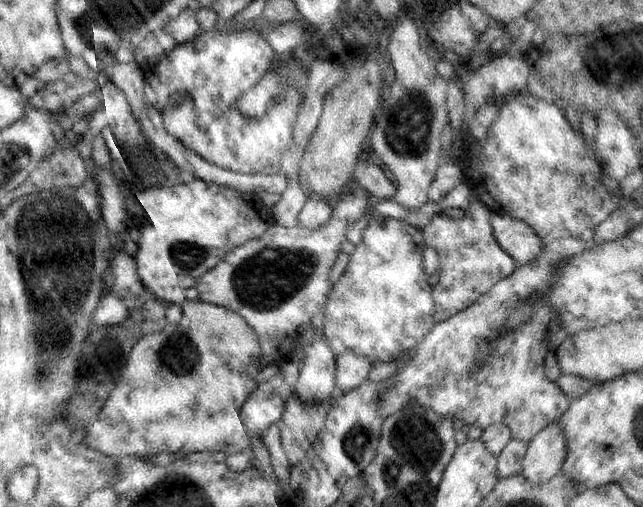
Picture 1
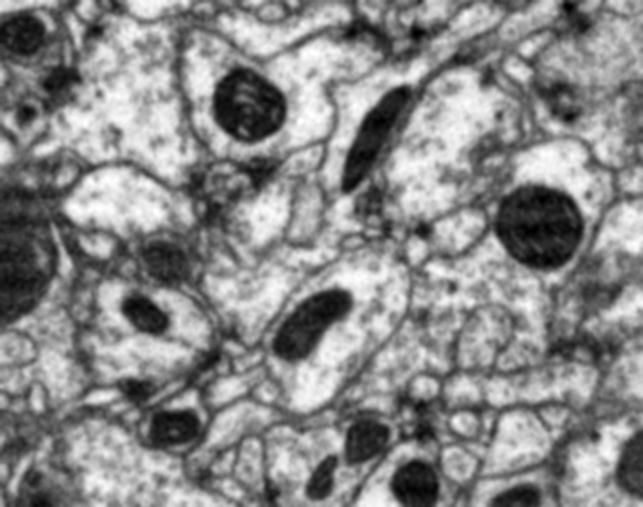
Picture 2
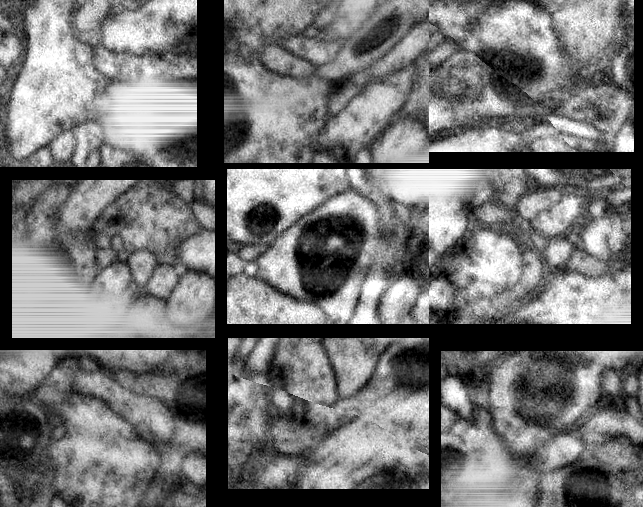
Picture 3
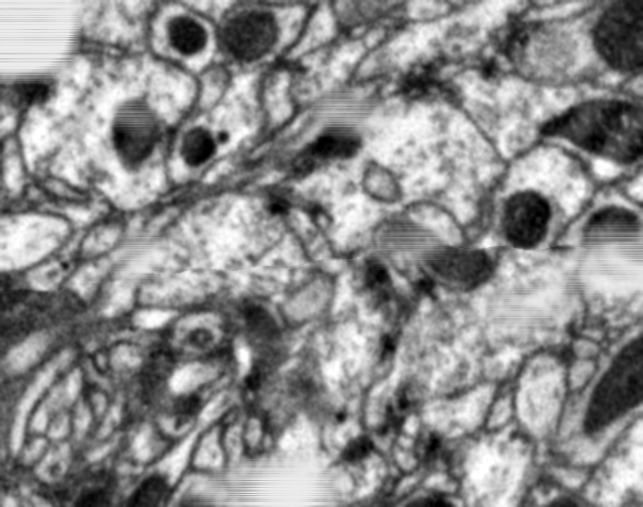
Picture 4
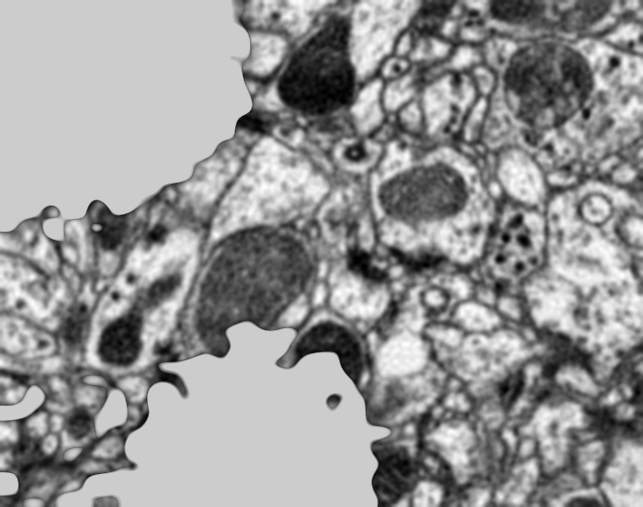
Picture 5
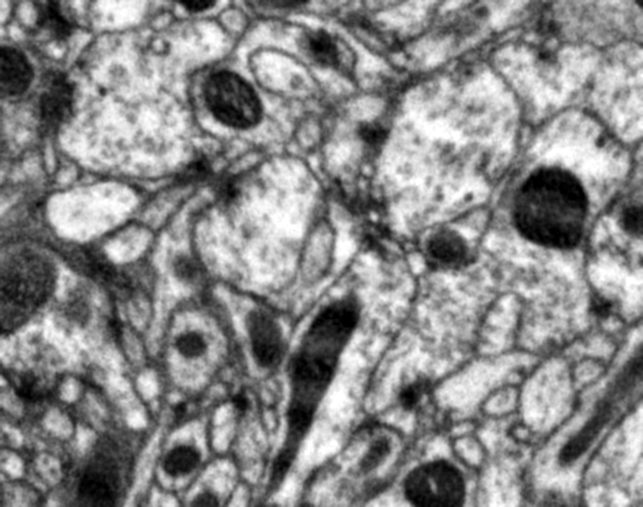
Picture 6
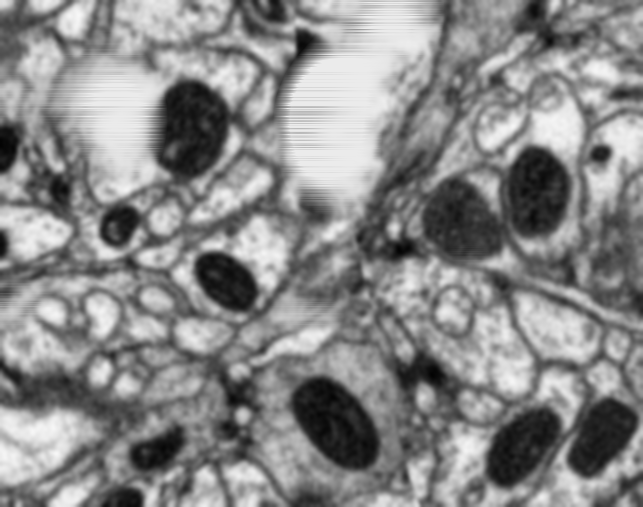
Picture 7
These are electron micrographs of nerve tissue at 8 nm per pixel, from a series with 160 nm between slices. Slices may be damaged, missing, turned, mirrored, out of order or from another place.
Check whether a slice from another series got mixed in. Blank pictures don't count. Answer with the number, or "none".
5

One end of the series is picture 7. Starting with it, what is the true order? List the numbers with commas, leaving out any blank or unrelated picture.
7, 4, 6, 2, 1, 3

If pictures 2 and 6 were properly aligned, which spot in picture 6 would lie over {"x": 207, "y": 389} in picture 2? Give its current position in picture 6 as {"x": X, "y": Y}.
{"x": 230, "y": 411}

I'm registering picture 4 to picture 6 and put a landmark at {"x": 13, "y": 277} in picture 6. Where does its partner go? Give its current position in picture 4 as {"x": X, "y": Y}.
{"x": 7, "y": 305}

